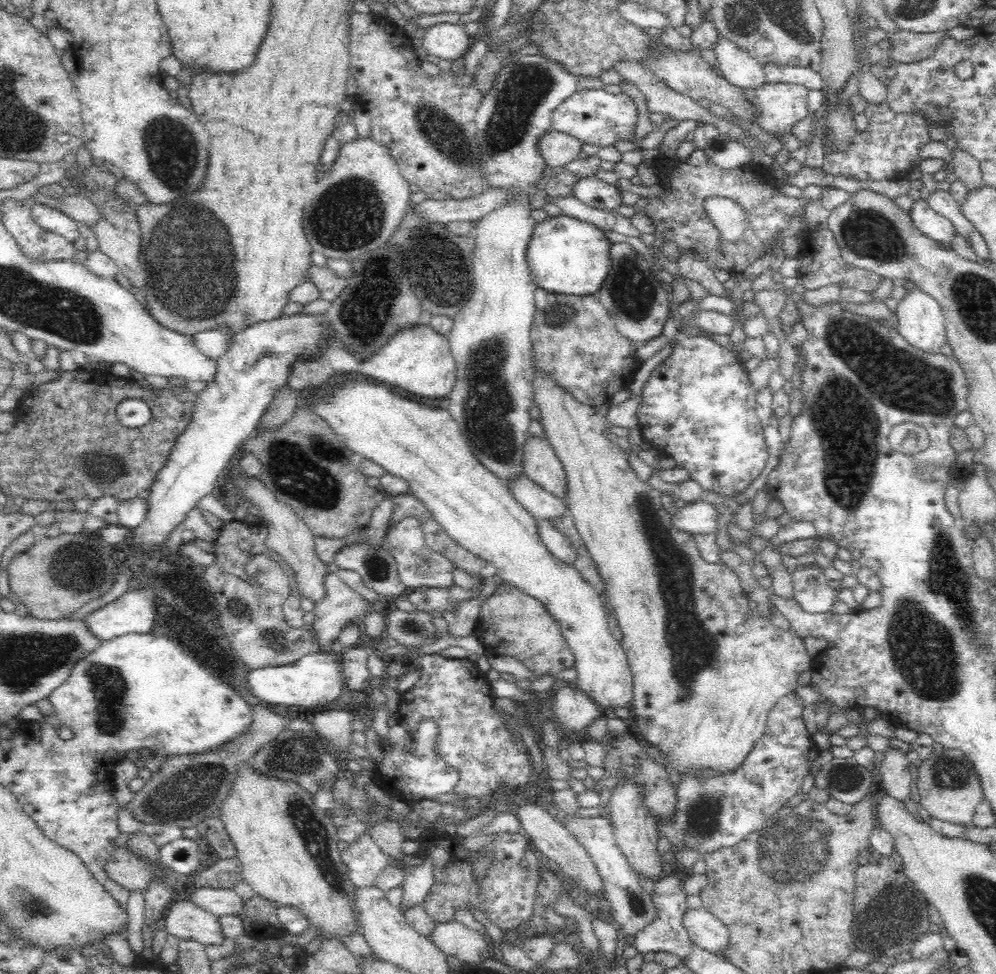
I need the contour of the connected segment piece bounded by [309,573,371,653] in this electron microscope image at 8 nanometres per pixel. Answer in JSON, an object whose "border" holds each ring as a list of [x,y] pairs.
{"border":[[[330,573],[326,581],[325,599],[315,605],[314,622],[309,626],[318,652],[330,651],[333,642],[338,640],[340,630],[349,621],[358,621],[370,609],[368,602],[352,592],[335,573]]]}

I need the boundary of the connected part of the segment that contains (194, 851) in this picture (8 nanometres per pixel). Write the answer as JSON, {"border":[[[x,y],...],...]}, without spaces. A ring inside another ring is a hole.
{"border":[[[177,839],[159,847],[159,860],[182,877],[191,877],[201,869],[198,847],[193,840]]]}

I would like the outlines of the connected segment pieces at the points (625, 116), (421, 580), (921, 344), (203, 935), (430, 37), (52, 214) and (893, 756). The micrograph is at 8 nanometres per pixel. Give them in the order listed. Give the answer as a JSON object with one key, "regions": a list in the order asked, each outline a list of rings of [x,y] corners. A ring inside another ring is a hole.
{"regions":[[[[586,89],[575,92],[572,96],[569,96],[564,102],[556,108],[552,115],[553,129],[558,132],[563,132],[570,136],[575,136],[578,140],[586,144],[596,144],[600,147],[609,147],[616,142],[632,142],[635,138],[636,121],[638,118],[638,109],[631,97],[622,93],[614,96],[604,95],[598,89]]],[[[405,518],[398,526],[395,526],[386,534],[384,546],[397,562],[399,579],[411,590],[422,587],[449,589],[455,585],[454,569],[450,565],[450,561],[426,548],[422,541],[420,522],[416,518]]],[[[911,286],[895,312],[898,332],[912,346],[938,353],[946,343],[942,311],[933,297]]],[[[190,900],[175,902],[165,916],[167,934],[179,939],[191,939],[204,946],[220,948],[228,937],[222,930],[219,918],[202,910]]],[[[437,24],[426,28],[423,45],[428,54],[440,60],[458,60],[464,57],[473,42],[465,33],[464,26],[457,24]]],[[[38,204],[38,206],[32,205],[29,212],[32,221],[47,232],[62,236],[69,242],[74,242],[80,237],[79,225],[54,208]]],[[[889,748],[888,752],[883,753],[879,757],[882,763],[880,766],[880,786],[886,790],[886,794],[892,798],[904,802],[910,798],[910,784],[912,784],[913,777],[909,773],[909,762],[907,756],[899,751],[894,751]]]]}

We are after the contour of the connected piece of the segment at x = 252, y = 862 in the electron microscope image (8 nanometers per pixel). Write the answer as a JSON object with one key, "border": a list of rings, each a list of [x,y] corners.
{"border":[[[250,762],[242,766],[240,778],[236,780],[232,792],[225,798],[217,813],[226,825],[226,831],[236,848],[243,868],[243,880],[256,895],[300,911],[302,919],[308,921],[310,930],[314,930],[315,938],[322,942],[320,946],[328,941],[338,941],[344,945],[344,940],[348,940],[350,936],[363,935],[361,914],[357,910],[357,886],[354,886],[347,875],[347,866],[337,846],[337,830],[334,822],[326,815],[326,810],[316,807],[308,793],[298,787],[298,783],[282,783],[257,776],[251,772],[250,766]]]}

